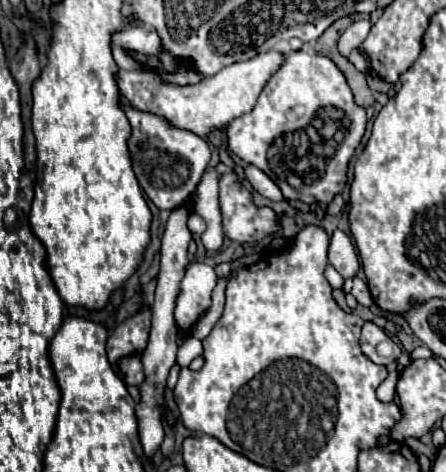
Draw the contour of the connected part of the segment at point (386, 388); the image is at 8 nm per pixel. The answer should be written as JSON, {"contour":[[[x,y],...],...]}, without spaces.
{"contour":[[[392,369],[386,377],[386,381],[378,387],[378,399],[380,401],[392,401],[394,399],[394,387],[396,387],[396,381],[398,381],[398,371]]]}

